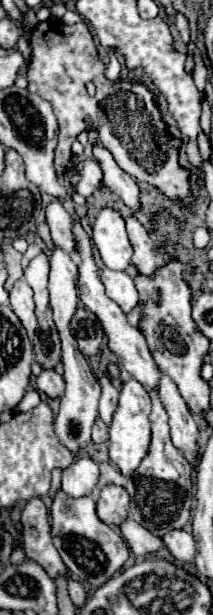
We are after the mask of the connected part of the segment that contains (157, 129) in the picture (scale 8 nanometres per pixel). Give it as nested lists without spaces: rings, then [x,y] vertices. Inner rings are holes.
[[[61,20],[39,22],[29,38],[31,44],[31,64],[27,70],[29,92],[39,94],[51,102],[57,122],[59,122],[59,144],[55,148],[55,172],[63,172],[71,166],[71,144],[81,132],[97,130],[97,140],[113,154],[115,162],[133,178],[159,188],[169,200],[183,200],[193,204],[195,196],[191,192],[191,170],[179,164],[181,140],[169,134],[169,126],[163,122],[161,108],[155,94],[135,80],[109,80],[105,76],[105,62],[95,50],[95,40],[85,22],[67,26]],[[85,82],[97,86],[97,94],[89,96]]]

